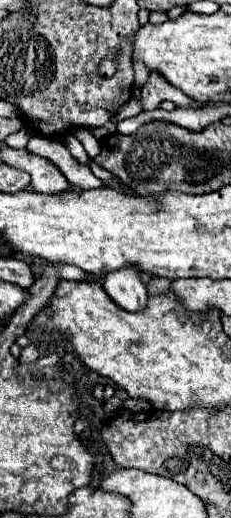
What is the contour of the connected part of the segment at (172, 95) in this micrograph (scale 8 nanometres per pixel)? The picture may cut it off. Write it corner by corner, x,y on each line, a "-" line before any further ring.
151,70
149,72
149,80
141,88
141,104
143,104
143,110
155,110
155,108
159,108
159,104
163,100
171,100
179,108
193,108
193,106
197,106
179,88
171,86
161,74
157,74
157,72

